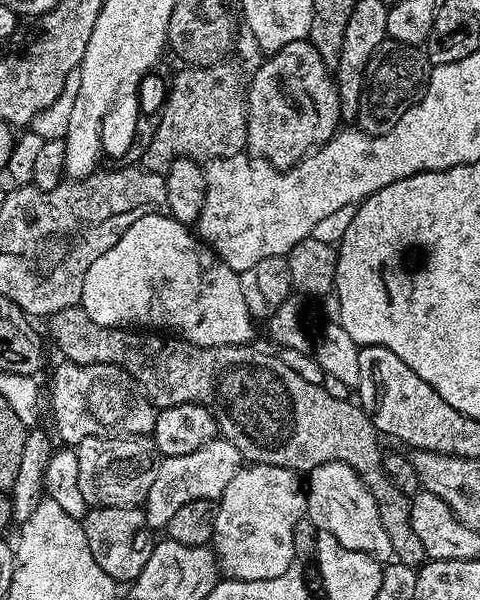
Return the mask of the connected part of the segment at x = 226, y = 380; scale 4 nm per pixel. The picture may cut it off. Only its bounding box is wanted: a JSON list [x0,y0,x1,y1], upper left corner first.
[48,306,427,569]

